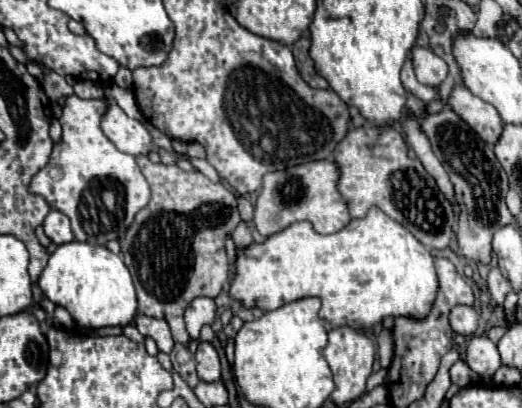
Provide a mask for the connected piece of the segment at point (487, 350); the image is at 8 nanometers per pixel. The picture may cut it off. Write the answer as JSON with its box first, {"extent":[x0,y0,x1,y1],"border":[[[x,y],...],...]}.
{"extent":[467,336,501,378],"border":[[[473,336],[467,344],[467,366],[479,374],[481,378],[493,378],[495,370],[501,366],[501,356],[497,352],[497,344],[487,336]]]}

